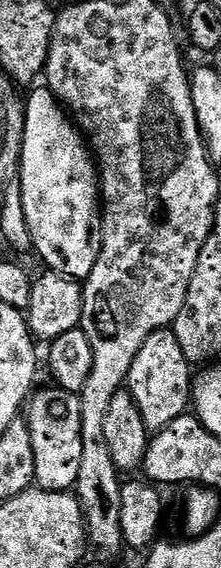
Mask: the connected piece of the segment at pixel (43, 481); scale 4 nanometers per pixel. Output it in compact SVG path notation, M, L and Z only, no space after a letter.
M57 387L49 388L39 388L29 398L25 414L32 435L32 455L36 455L34 485L44 491L64 493L77 486L80 475L80 396Z

